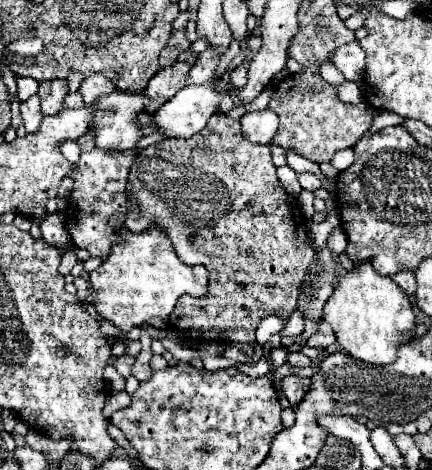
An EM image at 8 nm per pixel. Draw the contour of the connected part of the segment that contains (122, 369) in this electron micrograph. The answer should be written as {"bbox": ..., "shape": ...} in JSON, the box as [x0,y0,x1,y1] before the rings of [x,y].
{"bbox":[114,356,134,378],"shape":[[[120,356],[120,358],[116,358],[116,362],[114,362],[114,368],[124,376],[124,378],[128,378],[130,376],[130,368],[132,368],[132,364],[134,364],[134,358],[132,356]]]}

